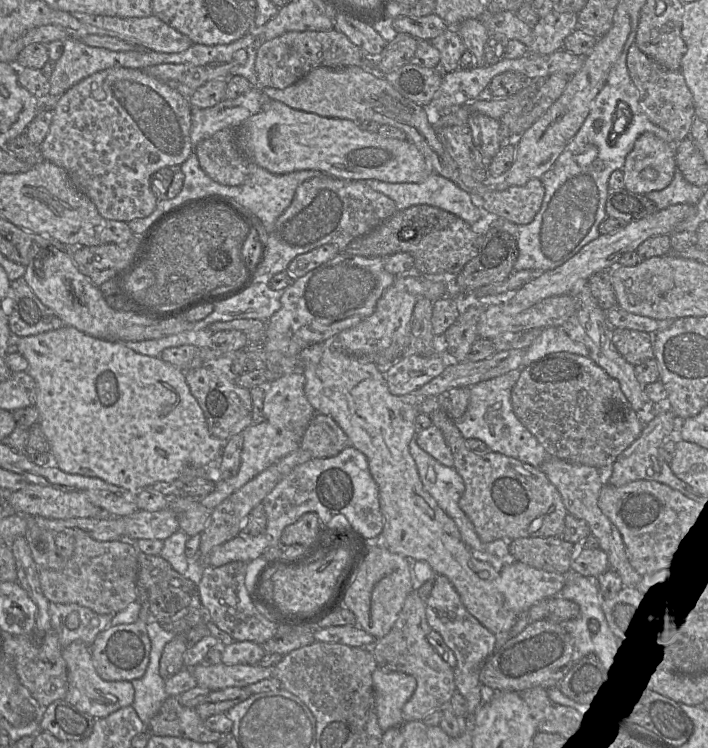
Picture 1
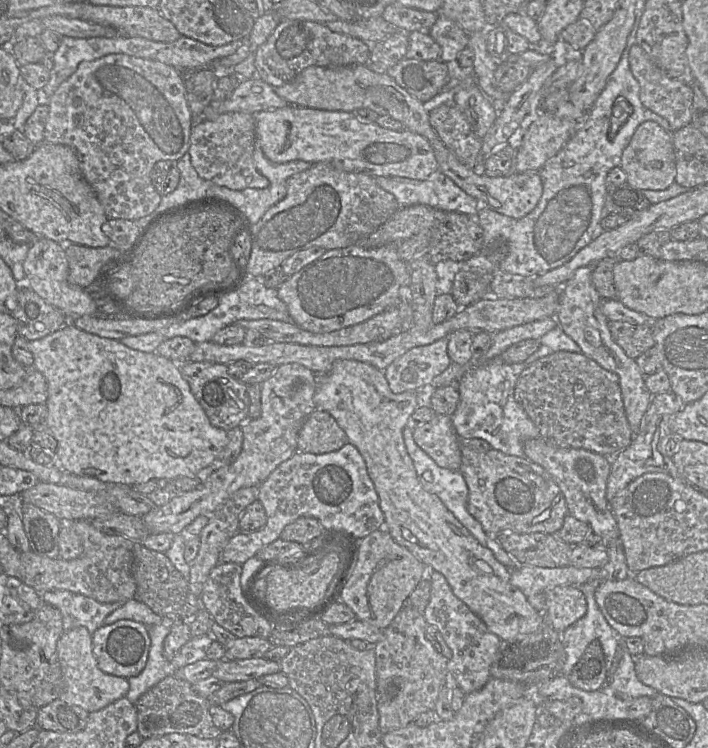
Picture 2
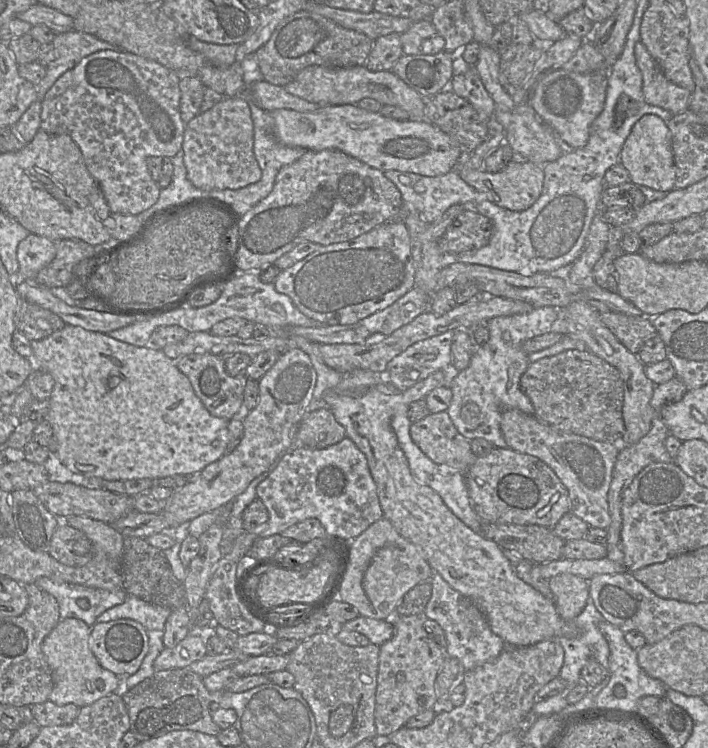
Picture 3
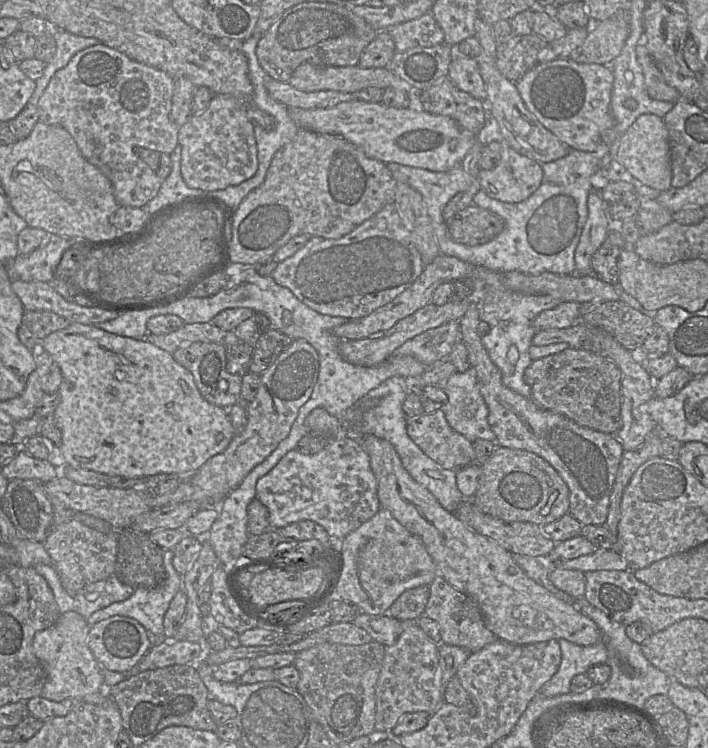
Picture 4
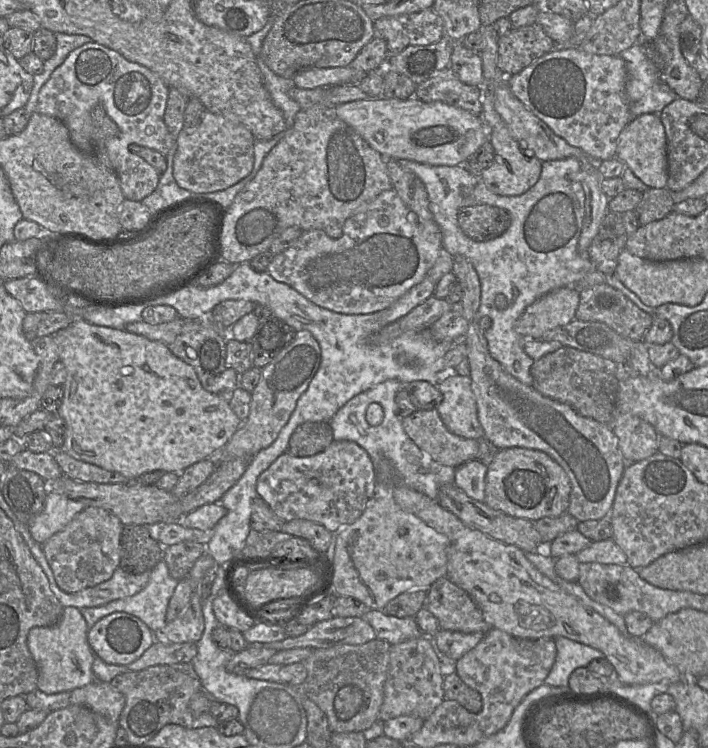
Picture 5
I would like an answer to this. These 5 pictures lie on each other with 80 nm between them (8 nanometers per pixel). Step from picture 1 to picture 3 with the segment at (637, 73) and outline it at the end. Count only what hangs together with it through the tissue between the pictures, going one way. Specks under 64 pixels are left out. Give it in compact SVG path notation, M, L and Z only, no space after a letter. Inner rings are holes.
M642 42L634 48L636 64L642 74L642 92L646 103L659 106L672 115L689 109L691 92L669 81Z

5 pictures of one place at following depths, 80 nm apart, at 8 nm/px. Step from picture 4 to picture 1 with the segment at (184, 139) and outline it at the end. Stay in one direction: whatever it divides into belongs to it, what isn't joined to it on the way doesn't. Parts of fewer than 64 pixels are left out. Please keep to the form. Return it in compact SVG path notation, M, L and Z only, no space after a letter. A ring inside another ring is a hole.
M236 129L218 131L194 148L202 170L215 182L226 186L243 185L250 161L235 147Z

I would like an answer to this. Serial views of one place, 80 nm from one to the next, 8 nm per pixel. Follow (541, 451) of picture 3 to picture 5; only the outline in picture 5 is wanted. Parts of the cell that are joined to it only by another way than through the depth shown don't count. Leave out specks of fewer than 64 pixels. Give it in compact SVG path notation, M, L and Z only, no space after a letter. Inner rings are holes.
M455 256L453 257L452 272L463 290L462 315L469 322L464 342L470 366L471 389L476 399L478 420L484 430L484 438L499 450L521 447L546 453L563 468L570 479L571 493L567 513L579 522L608 518L618 483L625 468L625 460L619 449L618 437L609 425L578 414L570 405L542 395L532 385L526 385L508 373L491 356L486 339L479 328L478 320L476 320L476 313L480 305L480 281L473 265L463 256Z

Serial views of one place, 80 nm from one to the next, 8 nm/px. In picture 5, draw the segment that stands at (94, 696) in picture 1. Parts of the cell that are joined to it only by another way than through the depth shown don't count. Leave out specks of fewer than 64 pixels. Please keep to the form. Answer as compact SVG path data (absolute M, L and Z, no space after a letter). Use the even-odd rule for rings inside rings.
M63 609L61 619L51 627L32 628L27 636L27 646L38 668L37 689L46 694L71 692L95 680L92 665L93 651L88 643L88 627L80 610Z

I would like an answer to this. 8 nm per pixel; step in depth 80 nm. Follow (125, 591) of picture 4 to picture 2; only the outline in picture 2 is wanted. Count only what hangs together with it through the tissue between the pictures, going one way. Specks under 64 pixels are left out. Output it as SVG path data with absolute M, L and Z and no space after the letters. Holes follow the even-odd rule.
M67 590L44 592L40 597L44 603L60 611L63 632L83 626L91 635L103 626L104 619L110 613L122 605L122 603L99 603L92 598Z

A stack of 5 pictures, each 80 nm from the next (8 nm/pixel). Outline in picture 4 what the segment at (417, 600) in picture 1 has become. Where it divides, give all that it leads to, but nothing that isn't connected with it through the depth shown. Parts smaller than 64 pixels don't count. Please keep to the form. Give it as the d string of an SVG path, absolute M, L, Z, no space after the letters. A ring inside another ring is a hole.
M406 620L402 622L402 632L396 642L391 646L385 646L382 668L376 683L375 730L377 731L390 732L405 713L434 713L444 702L440 679L438 644L434 643L424 633L416 621Z

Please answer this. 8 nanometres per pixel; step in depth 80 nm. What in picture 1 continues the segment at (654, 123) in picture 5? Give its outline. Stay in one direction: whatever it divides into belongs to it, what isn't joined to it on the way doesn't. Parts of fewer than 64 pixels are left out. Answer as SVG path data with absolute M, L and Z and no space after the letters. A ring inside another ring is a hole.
M644 132L627 154L621 170L625 188L646 194L667 187L676 172L675 145L653 133Z

